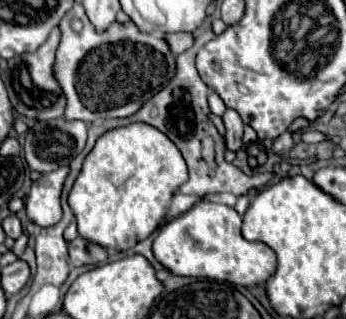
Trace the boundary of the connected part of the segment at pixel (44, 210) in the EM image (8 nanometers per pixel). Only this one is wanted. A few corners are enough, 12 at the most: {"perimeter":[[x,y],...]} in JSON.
{"perimeter":[[69,168],[33,182],[25,202],[41,228],[61,220],[61,188]]}

